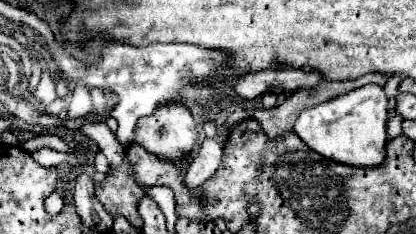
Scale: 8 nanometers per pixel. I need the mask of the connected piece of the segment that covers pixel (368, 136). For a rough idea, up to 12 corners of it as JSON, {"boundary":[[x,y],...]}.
{"boundary":[[384,88],[304,110],[294,132],[328,160],[386,160]]}

